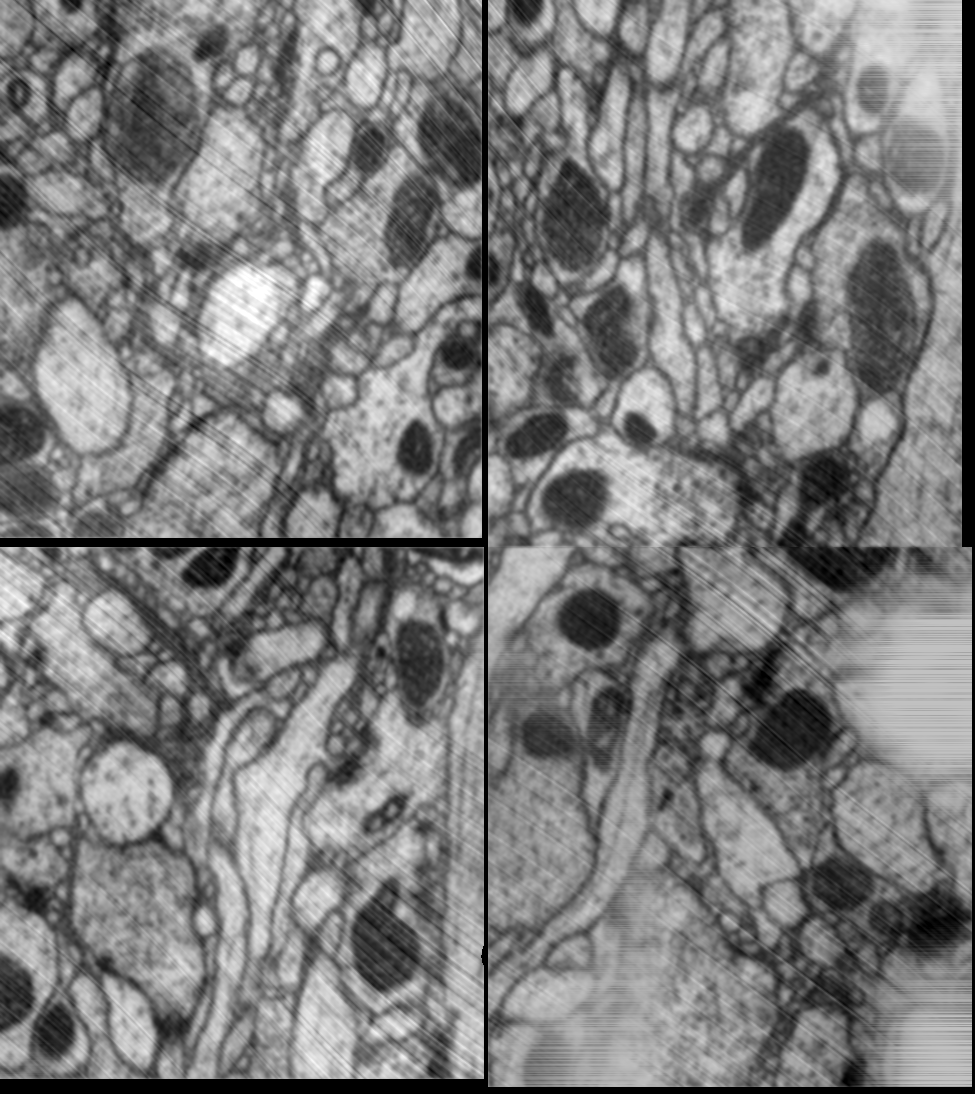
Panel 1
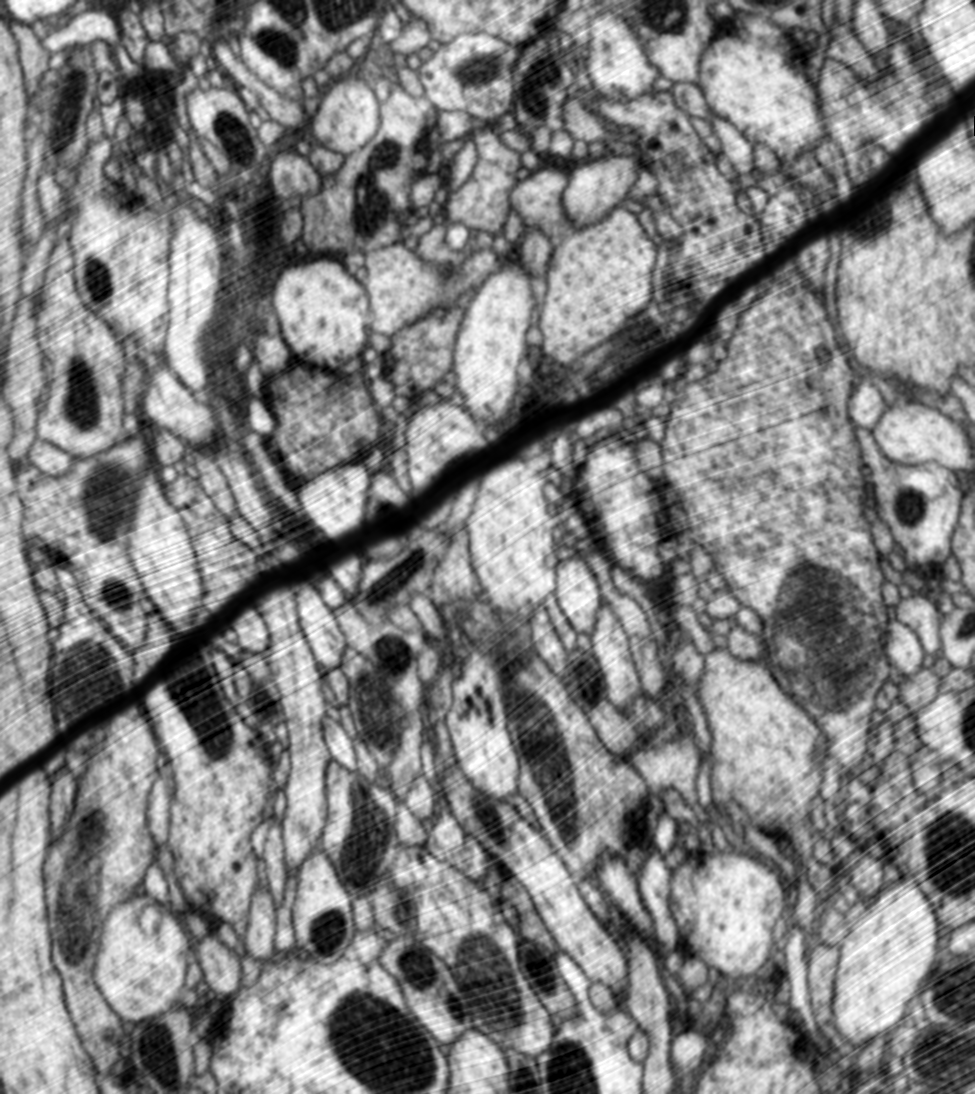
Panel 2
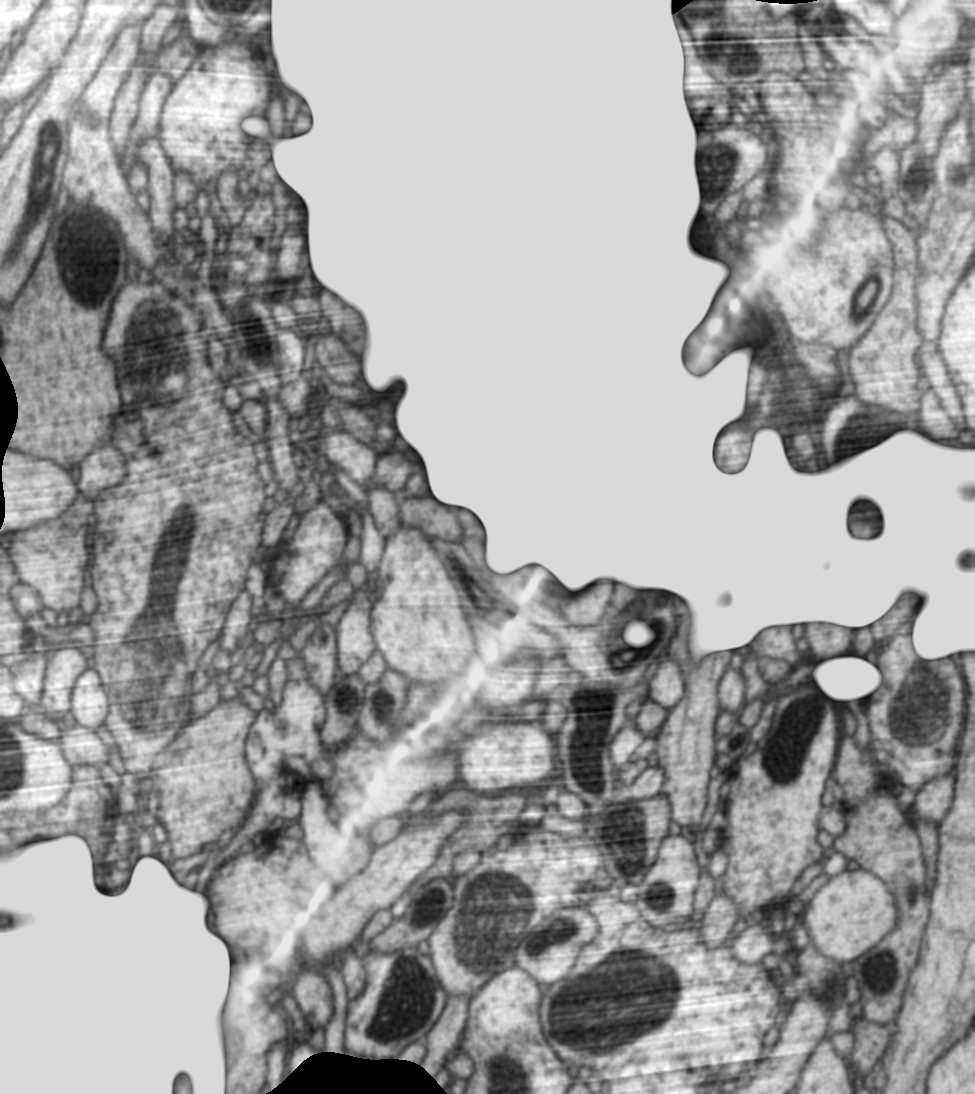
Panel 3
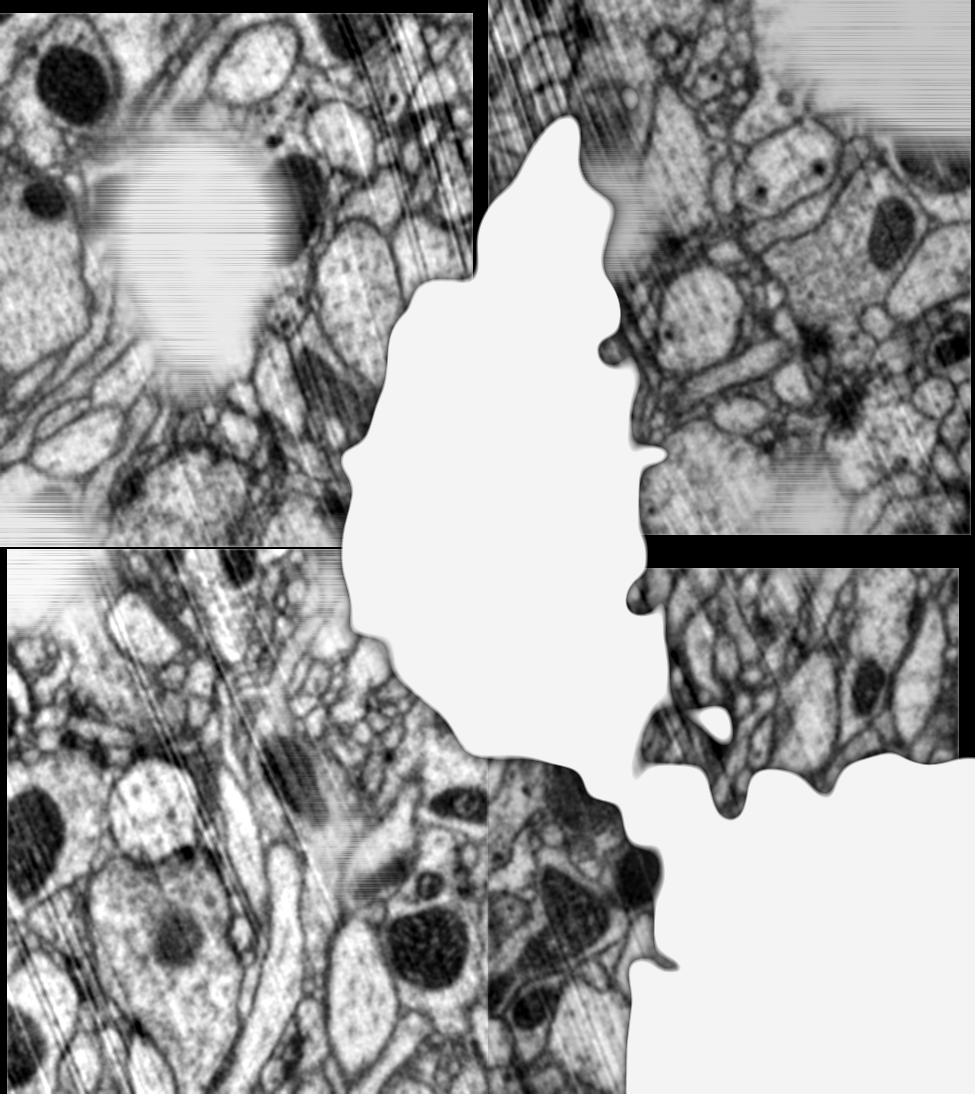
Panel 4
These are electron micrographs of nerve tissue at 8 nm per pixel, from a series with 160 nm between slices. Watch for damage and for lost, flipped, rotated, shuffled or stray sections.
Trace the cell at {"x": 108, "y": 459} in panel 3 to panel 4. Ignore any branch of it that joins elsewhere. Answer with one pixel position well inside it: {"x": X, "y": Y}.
{"x": 66, "y": 414}

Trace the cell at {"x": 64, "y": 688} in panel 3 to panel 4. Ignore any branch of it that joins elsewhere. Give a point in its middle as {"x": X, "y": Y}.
{"x": 548, "y": 60}

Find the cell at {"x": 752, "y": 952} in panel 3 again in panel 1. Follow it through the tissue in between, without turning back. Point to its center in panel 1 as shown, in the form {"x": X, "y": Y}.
{"x": 756, "y": 398}

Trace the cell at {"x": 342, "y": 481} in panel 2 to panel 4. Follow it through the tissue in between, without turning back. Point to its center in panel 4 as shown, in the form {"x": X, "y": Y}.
{"x": 152, "y": 1077}

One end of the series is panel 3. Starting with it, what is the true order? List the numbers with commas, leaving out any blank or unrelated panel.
3, 2, 1, 4

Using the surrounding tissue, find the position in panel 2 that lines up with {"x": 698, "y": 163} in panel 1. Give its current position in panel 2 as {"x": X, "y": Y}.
{"x": 246, "y": 638}

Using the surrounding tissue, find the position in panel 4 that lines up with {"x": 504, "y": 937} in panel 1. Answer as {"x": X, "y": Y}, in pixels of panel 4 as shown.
{"x": 10, "y": 393}

